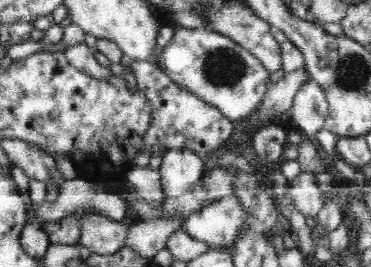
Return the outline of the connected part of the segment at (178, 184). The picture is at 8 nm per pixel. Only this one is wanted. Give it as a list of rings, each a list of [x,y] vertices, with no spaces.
[[[191,149],[166,151],[158,168],[164,194],[167,198],[172,198],[193,191],[193,187],[205,173],[204,168],[202,157]]]

